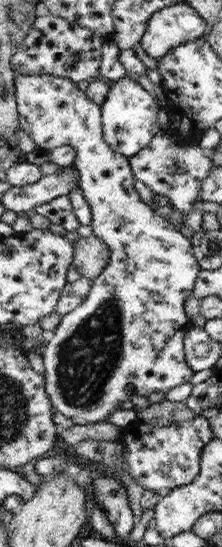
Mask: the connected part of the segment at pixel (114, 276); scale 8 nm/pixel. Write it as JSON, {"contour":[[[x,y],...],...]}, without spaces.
{"contour":[[[17,75],[17,95],[19,100],[19,109],[21,113],[22,125],[26,129],[26,134],[30,136],[37,145],[42,145],[44,149],[54,149],[63,145],[71,145],[75,149],[75,158],[73,165],[80,172],[79,187],[84,194],[85,200],[90,204],[92,212],[91,225],[94,235],[104,240],[110,247],[110,261],[108,265],[92,280],[87,299],[76,306],[68,315],[64,316],[58,330],[50,336],[50,343],[45,348],[43,354],[45,360],[47,393],[51,397],[52,404],[57,412],[71,419],[74,424],[88,425],[100,421],[108,421],[109,416],[116,409],[120,408],[122,402],[130,400],[130,392],[135,392],[140,396],[147,397],[150,393],[166,393],[182,383],[192,383],[196,379],[196,373],[190,369],[186,363],[186,349],[184,349],[184,337],[189,329],[194,327],[192,319],[188,318],[188,299],[192,299],[196,282],[198,281],[199,271],[202,269],[195,257],[195,248],[191,240],[184,236],[180,231],[174,228],[168,220],[152,210],[134,188],[135,174],[128,161],[128,156],[120,155],[106,141],[103,140],[103,114],[102,107],[91,99],[86,92],[80,90],[80,87],[68,77],[56,75]]]}

